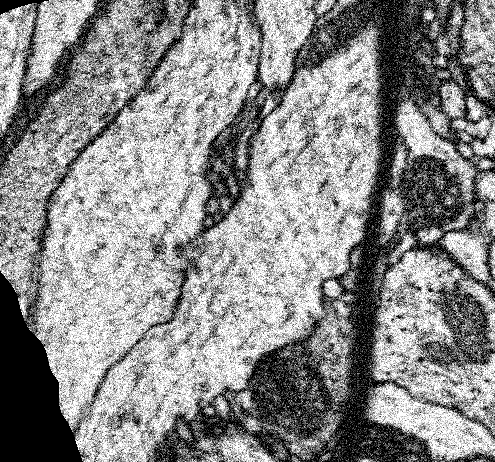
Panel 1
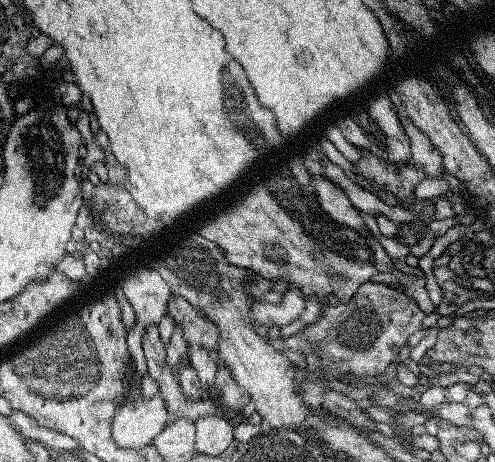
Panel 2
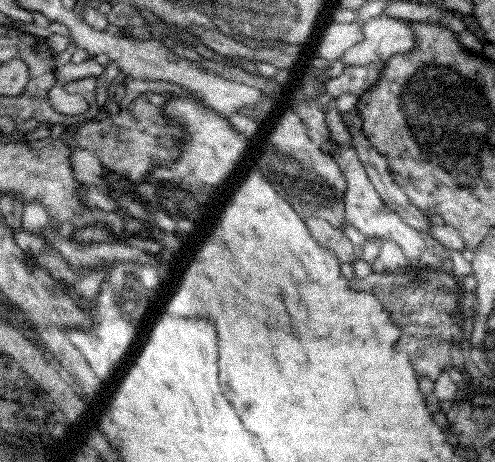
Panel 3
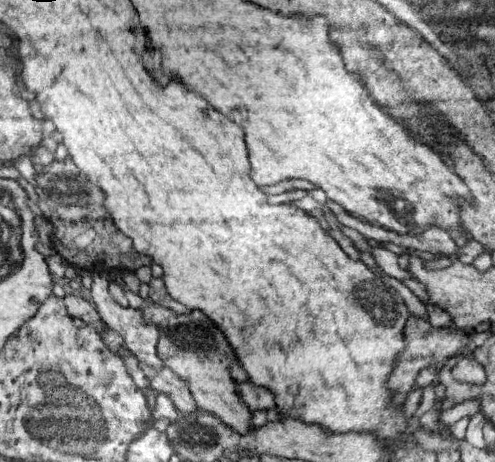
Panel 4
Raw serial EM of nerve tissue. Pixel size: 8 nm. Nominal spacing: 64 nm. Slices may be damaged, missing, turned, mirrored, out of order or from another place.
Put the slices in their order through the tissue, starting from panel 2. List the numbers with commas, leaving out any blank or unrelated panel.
2, 3, 4, 1

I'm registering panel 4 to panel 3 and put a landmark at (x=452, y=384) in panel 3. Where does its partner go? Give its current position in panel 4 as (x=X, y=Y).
(x=39, y=161)

